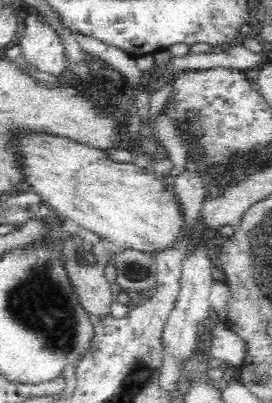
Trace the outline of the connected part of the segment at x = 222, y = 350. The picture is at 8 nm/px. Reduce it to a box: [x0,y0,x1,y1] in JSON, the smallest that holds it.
[209,324,244,368]

